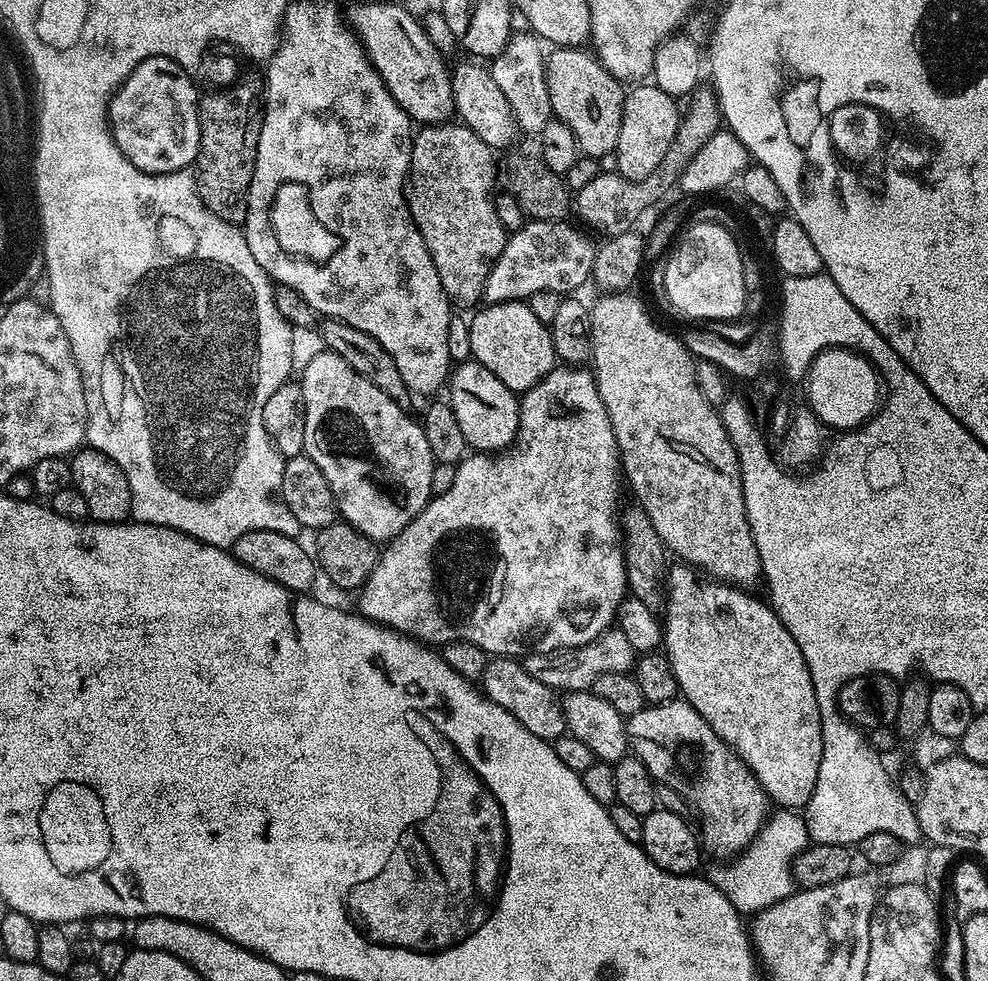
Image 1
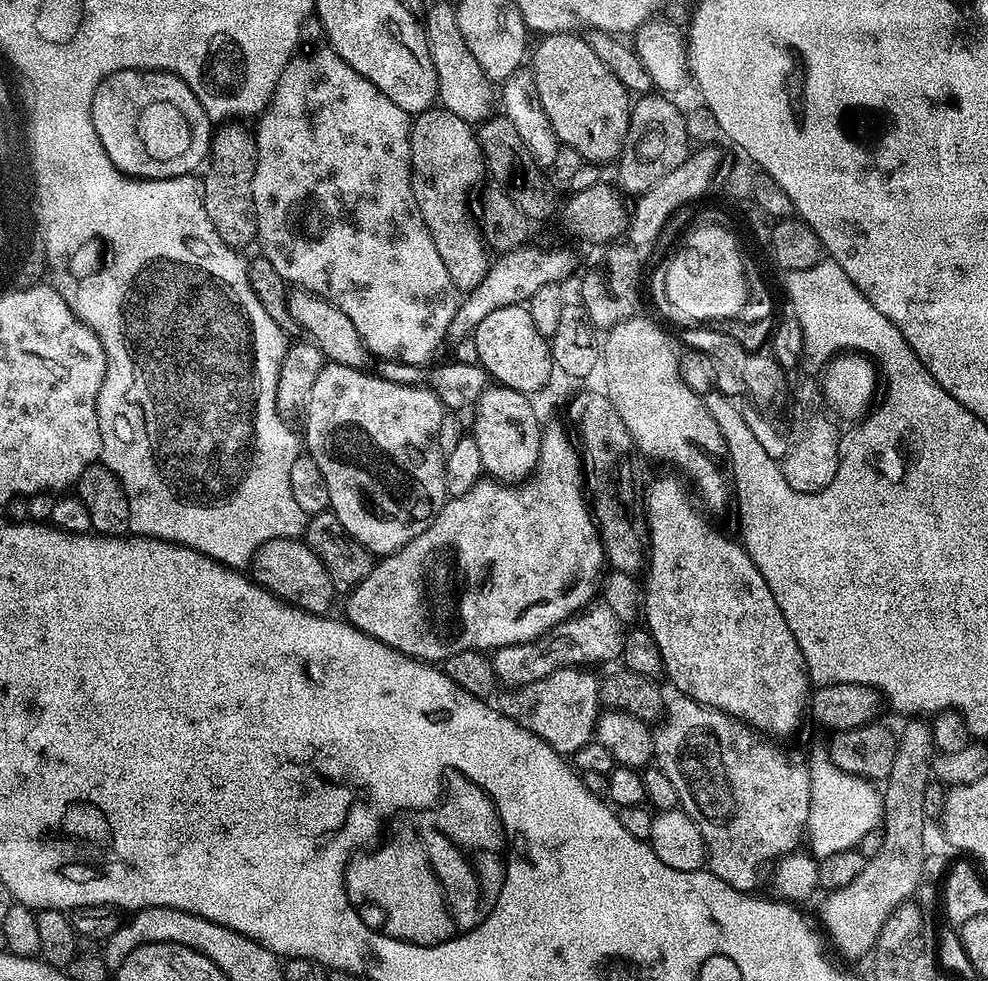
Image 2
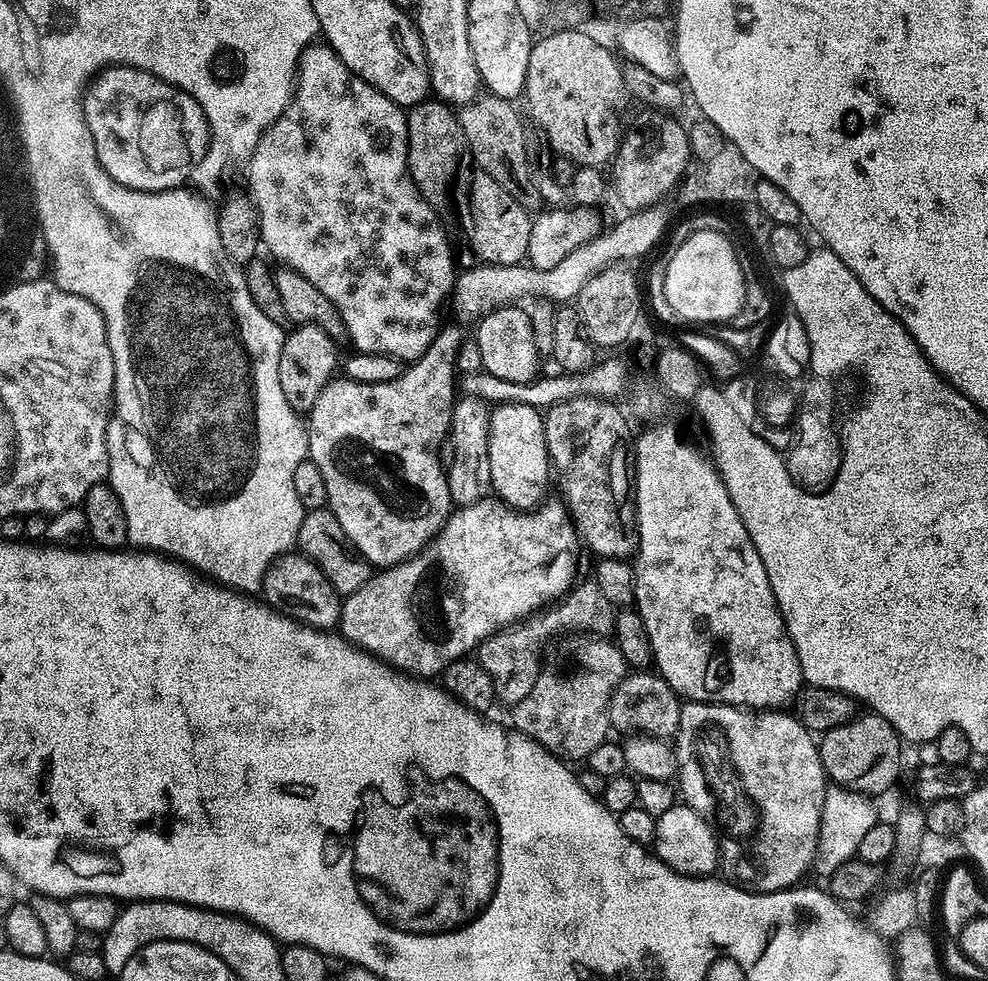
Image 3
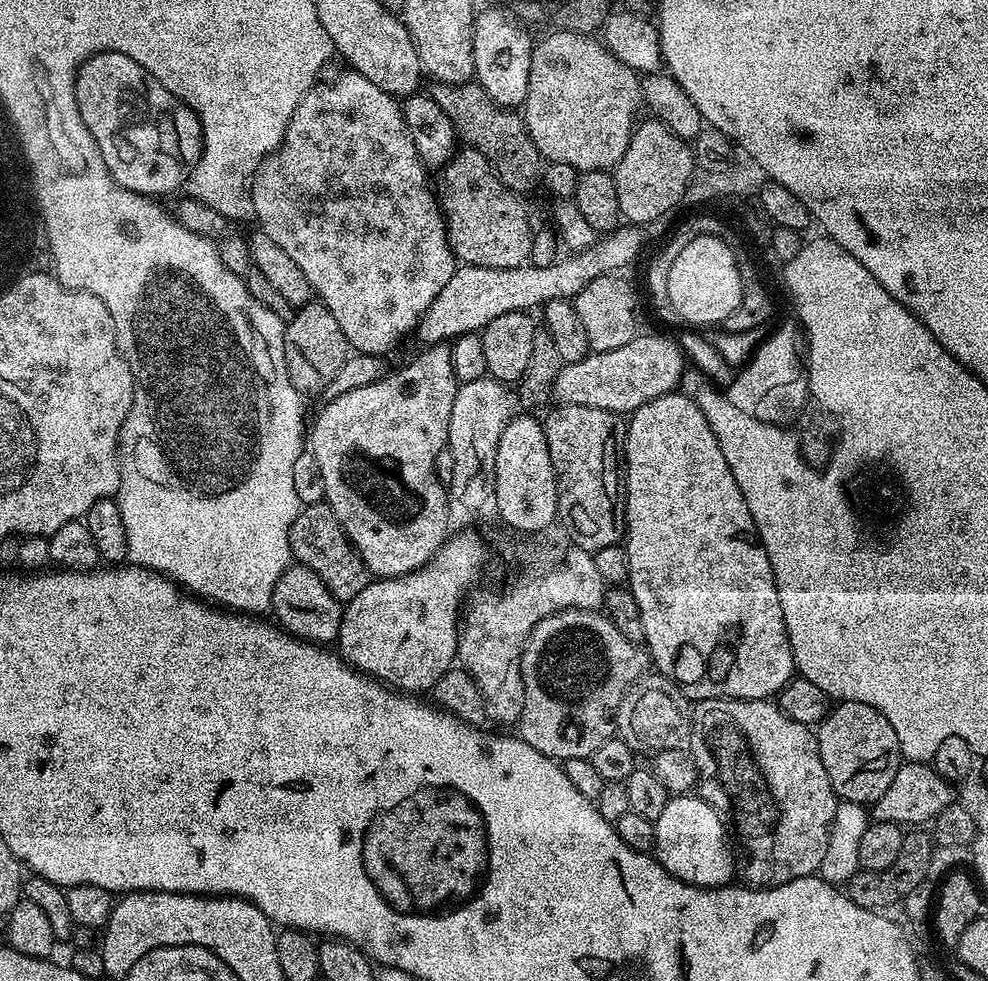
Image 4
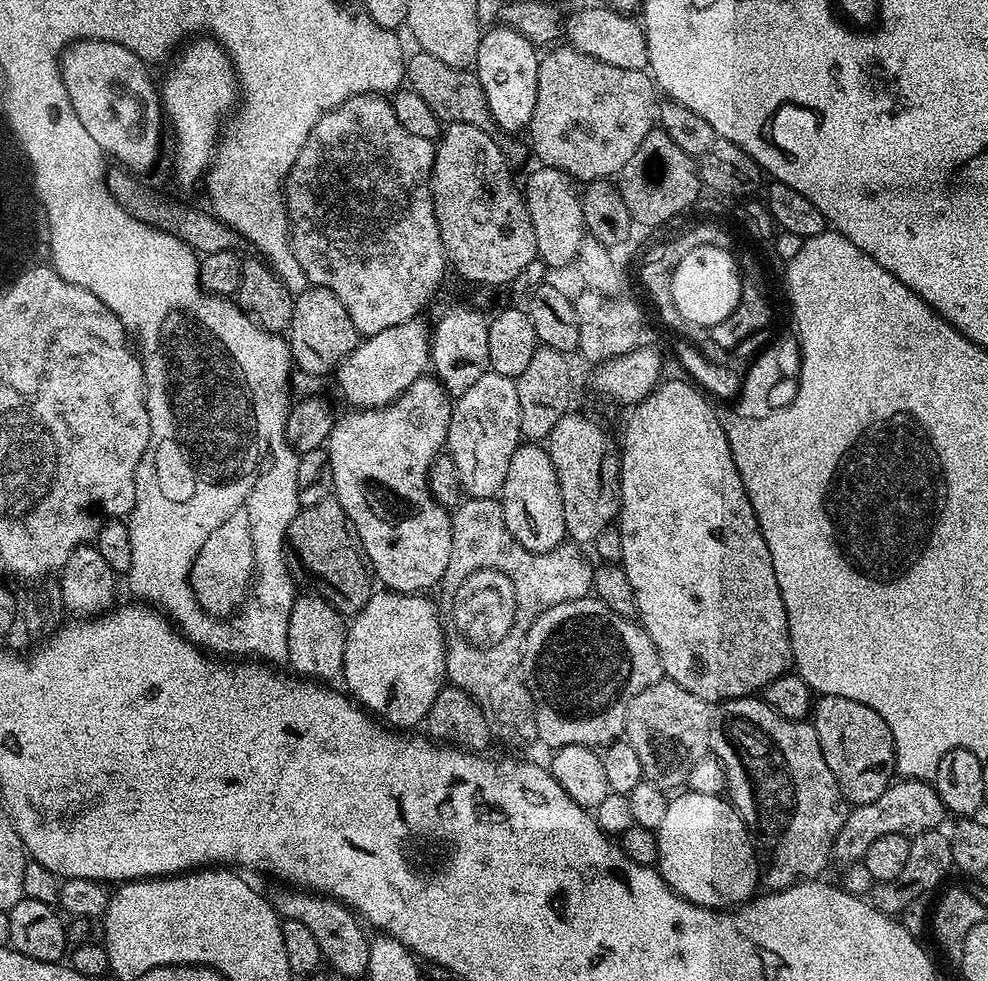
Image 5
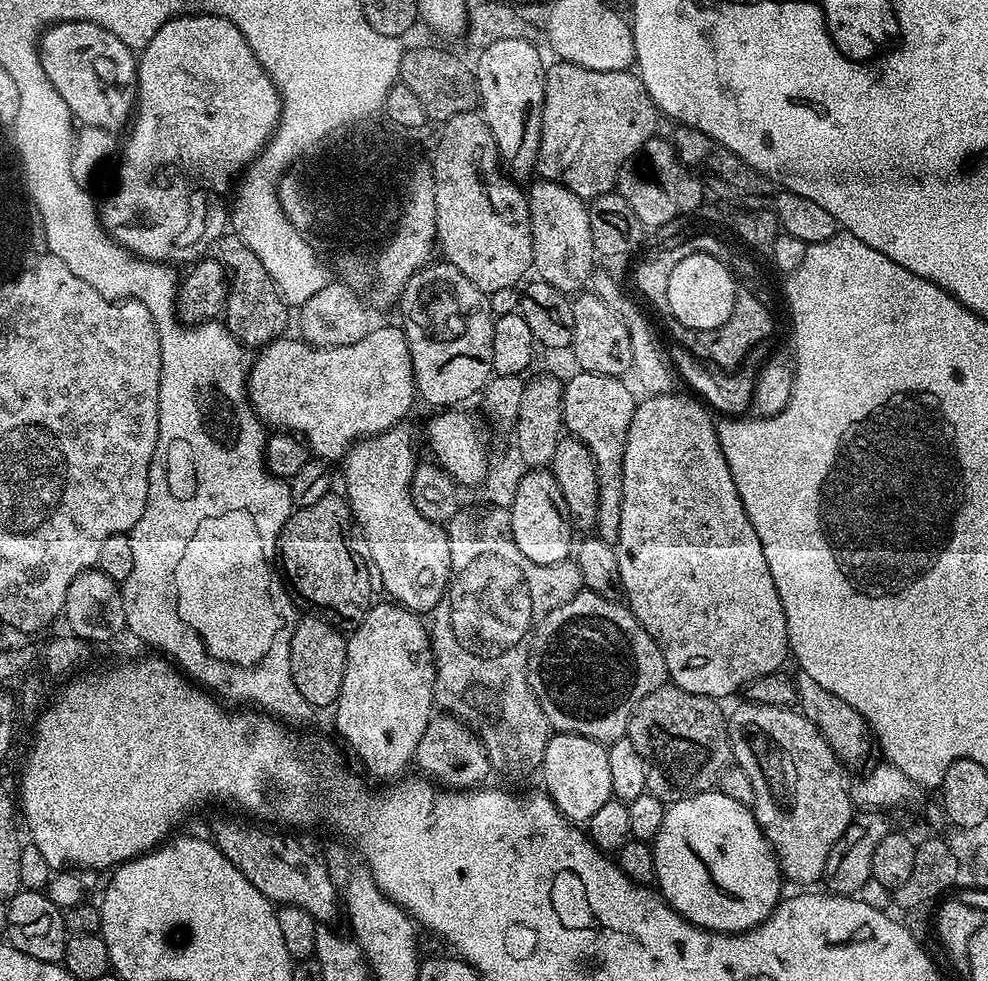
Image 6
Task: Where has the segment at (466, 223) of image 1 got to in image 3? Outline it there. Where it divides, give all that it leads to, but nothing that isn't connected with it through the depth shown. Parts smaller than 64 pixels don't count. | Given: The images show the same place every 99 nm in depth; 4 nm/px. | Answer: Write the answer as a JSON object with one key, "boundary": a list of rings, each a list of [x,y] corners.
{"boundary":[[[429,98],[407,109],[408,117],[408,172],[414,186],[427,204],[439,206],[448,200],[448,187],[460,168],[460,155],[466,145],[460,117],[443,100]]]}

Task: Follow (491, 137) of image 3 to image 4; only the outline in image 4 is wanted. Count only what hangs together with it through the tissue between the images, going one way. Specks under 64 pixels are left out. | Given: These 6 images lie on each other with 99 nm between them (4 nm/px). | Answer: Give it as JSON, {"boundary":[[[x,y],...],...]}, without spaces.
{"boundary":[[[479,82],[467,84],[433,83],[430,95],[450,118],[456,128],[456,135],[467,147],[478,150],[492,164],[497,178],[517,194],[525,194],[537,187],[542,176],[542,157],[524,125],[524,117],[519,111],[500,107],[486,94]]]}

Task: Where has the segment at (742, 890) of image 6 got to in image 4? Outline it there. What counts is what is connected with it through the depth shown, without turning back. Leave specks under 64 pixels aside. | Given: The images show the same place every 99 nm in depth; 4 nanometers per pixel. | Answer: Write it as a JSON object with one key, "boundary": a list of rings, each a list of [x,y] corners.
{"boundary":[[[676,794],[671,797],[655,821],[656,846],[654,855],[674,878],[696,888],[723,888],[733,883],[738,860],[732,857],[733,845],[725,821],[705,800],[696,794]]]}

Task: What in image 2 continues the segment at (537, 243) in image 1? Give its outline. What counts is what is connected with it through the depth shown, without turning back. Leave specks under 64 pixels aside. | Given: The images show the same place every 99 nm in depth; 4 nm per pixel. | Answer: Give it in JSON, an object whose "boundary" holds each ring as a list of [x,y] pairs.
{"boundary":[[[532,247],[515,248],[497,255],[489,263],[486,278],[482,278],[482,282],[478,282],[478,286],[474,286],[474,290],[466,293],[456,305],[454,318],[448,327],[449,337],[453,341],[473,335],[478,322],[494,314],[494,310],[502,310],[506,306],[515,304],[523,305],[530,298],[530,294],[534,294],[534,290],[539,290],[541,286],[547,284],[560,284],[575,270],[576,256],[570,249]]]}

